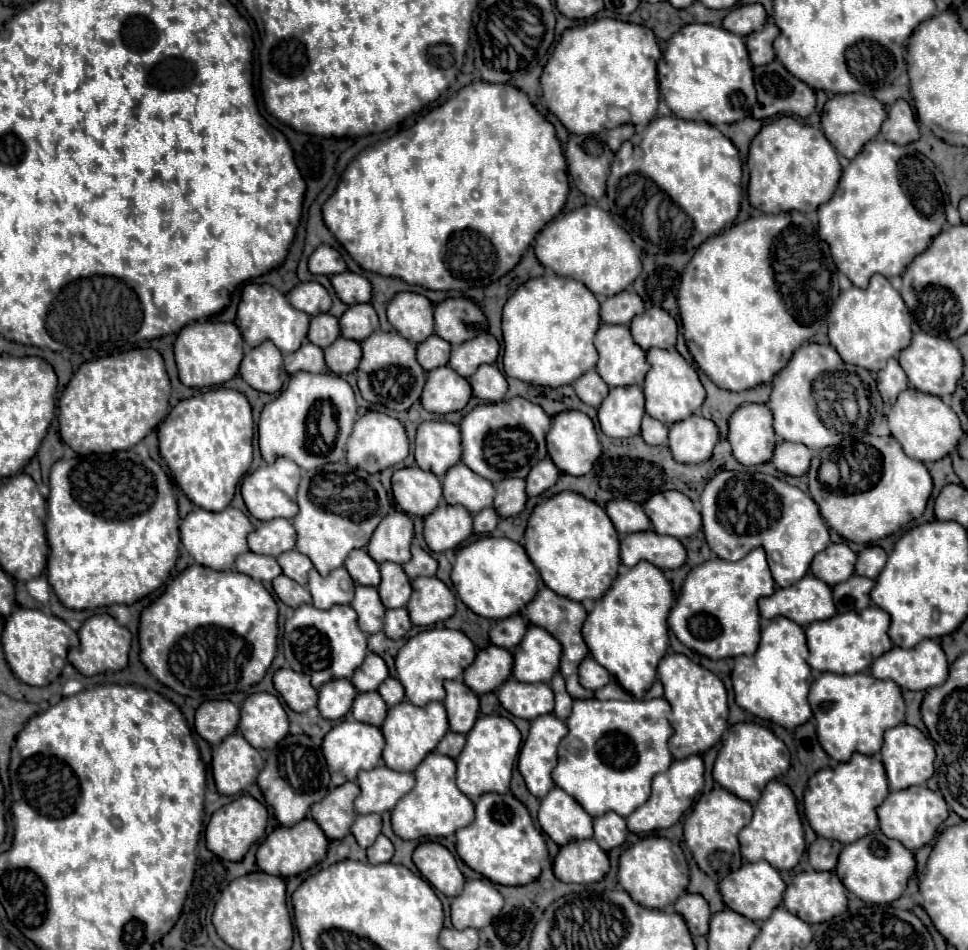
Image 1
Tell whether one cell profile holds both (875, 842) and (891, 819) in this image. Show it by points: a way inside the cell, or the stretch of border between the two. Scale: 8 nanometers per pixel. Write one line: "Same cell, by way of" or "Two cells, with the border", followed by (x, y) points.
Two cells, with the border (879, 829), (888, 838), (896, 839), (898, 842), (901, 842), (907, 849), (909, 849), (909, 851), (914, 852)

